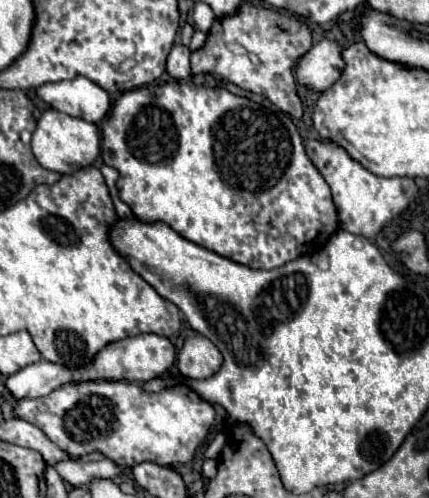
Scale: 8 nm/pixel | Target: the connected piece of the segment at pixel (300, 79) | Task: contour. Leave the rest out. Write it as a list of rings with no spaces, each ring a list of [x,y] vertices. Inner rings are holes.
[[[321,39],[311,47],[295,67],[295,79],[299,87],[305,87],[315,93],[323,93],[333,85],[343,69],[341,47],[329,39]]]

